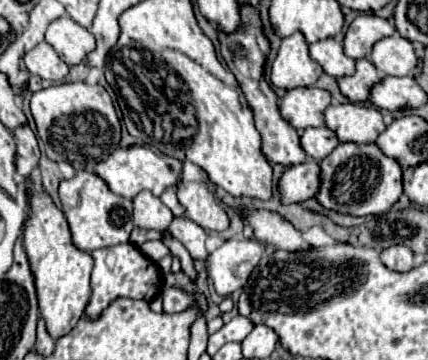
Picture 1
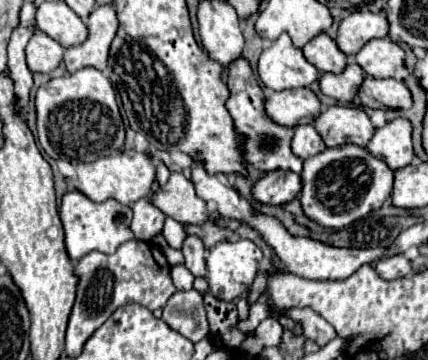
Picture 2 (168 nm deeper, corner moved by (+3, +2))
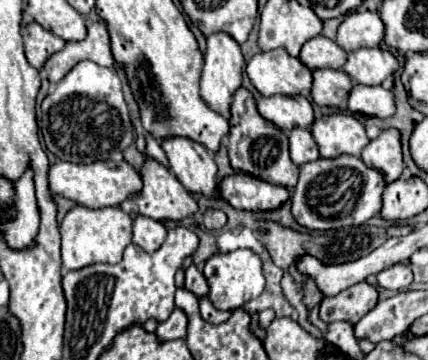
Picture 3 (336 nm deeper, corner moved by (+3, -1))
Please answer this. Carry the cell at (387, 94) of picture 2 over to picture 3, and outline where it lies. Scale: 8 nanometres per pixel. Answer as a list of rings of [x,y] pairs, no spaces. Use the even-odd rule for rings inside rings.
[[[354,85],[348,95],[348,111],[366,117],[392,117],[394,115],[394,95],[392,91],[376,85]]]

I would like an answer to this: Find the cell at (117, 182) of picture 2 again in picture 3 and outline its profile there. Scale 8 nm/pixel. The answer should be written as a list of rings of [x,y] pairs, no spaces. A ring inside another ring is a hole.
[[[56,161],[48,169],[48,185],[50,185],[52,193],[58,193],[78,205],[84,205],[90,209],[102,209],[102,207],[118,205],[124,199],[132,197],[136,191],[140,191],[140,173],[126,161],[122,161],[122,163],[96,161],[90,165]]]

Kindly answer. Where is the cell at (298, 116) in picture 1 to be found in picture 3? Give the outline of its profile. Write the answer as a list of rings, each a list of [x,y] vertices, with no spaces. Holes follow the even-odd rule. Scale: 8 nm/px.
[[[302,95],[262,97],[258,101],[258,113],[266,121],[280,127],[282,131],[290,131],[294,127],[310,127],[312,121],[314,121],[312,105]]]

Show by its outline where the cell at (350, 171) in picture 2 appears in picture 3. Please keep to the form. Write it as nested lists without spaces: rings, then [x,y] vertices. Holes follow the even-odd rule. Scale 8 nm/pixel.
[[[352,155],[336,159],[316,159],[300,167],[300,179],[292,197],[292,215],[298,225],[306,229],[340,229],[348,225],[362,225],[382,209],[384,177]]]

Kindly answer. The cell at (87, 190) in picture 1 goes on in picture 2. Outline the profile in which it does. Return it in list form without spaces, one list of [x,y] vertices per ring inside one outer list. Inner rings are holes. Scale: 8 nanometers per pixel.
[[[70,190],[62,196],[60,220],[64,224],[66,250],[72,258],[72,262],[78,262],[84,254],[94,252],[94,250],[104,252],[104,254],[112,254],[120,244],[134,238],[134,234],[130,230],[130,222],[132,222],[132,208],[130,206],[122,206],[120,202],[116,202],[112,198],[96,204],[88,196],[84,196],[80,190]]]

